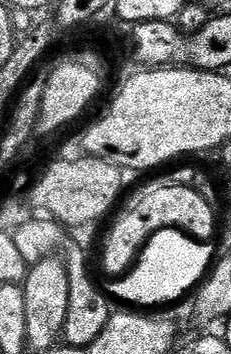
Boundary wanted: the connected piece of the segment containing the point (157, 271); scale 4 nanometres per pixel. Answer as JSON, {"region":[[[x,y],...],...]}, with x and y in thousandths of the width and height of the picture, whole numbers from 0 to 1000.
{"region":[[[645,661],[628,678],[593,689],[584,729],[567,729],[567,746],[528,777],[468,794],[468,822],[494,839],[545,847],[545,862],[610,864],[593,859],[732,859],[779,836],[801,836],[840,822],[892,788],[913,749],[926,743],[926,692],[861,667],[810,667],[775,672],[758,661],[697,661],[662,667]]]}

